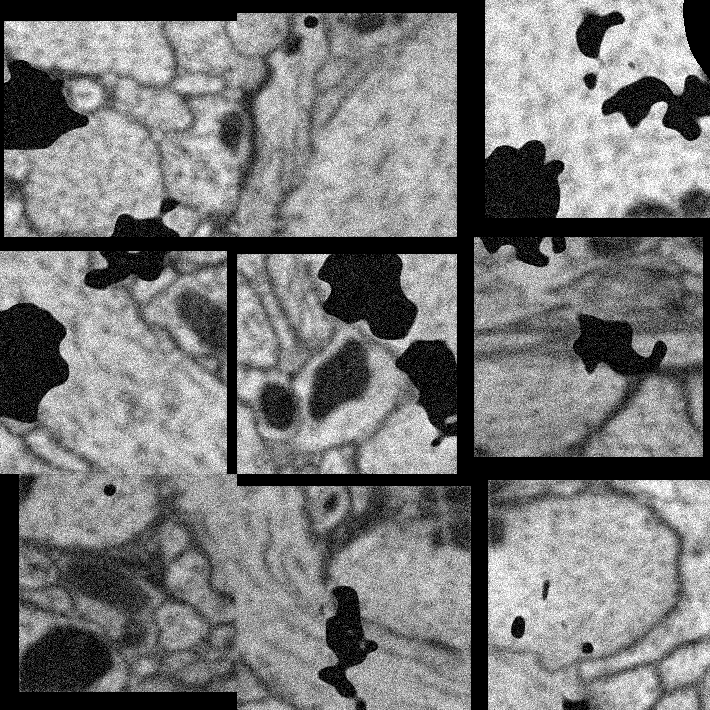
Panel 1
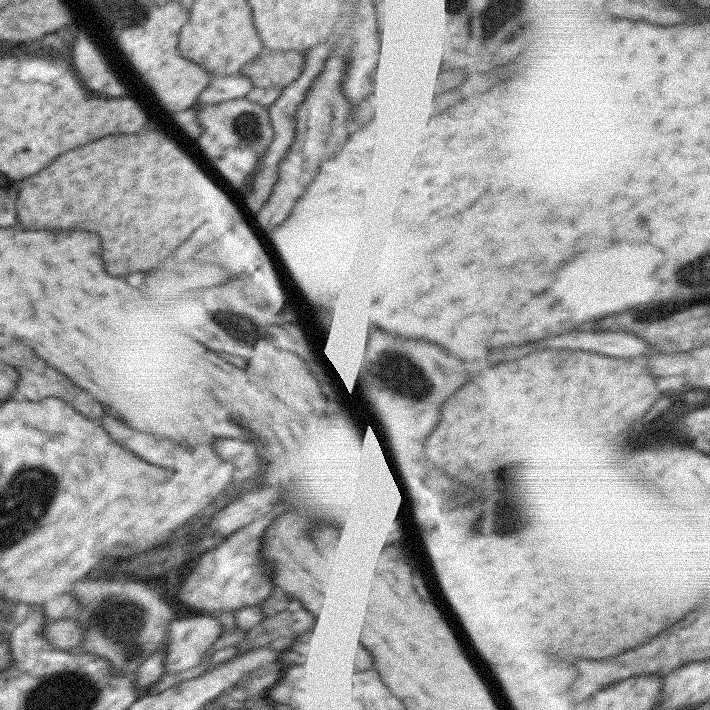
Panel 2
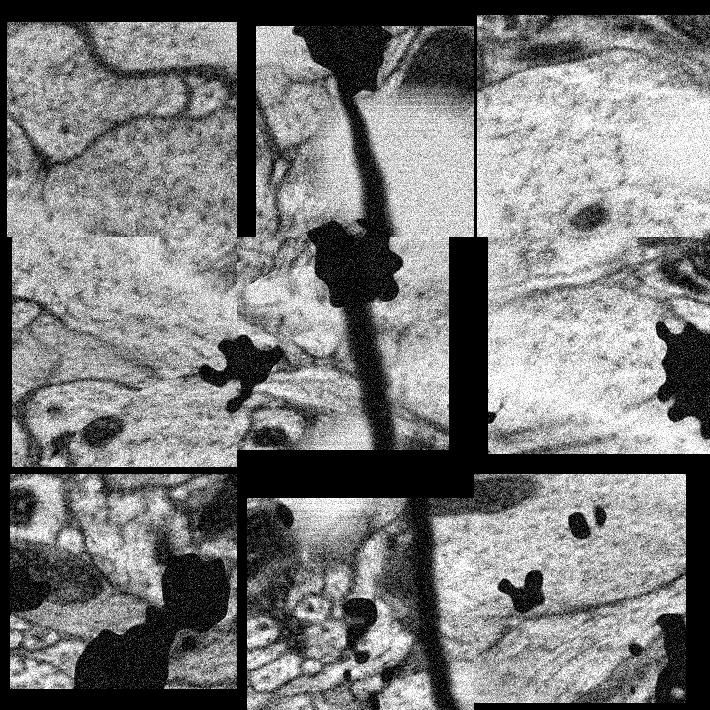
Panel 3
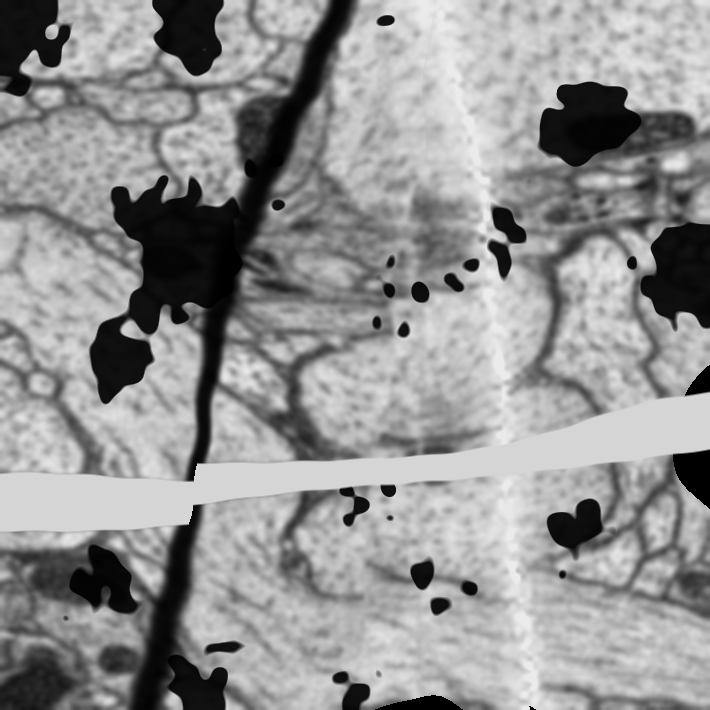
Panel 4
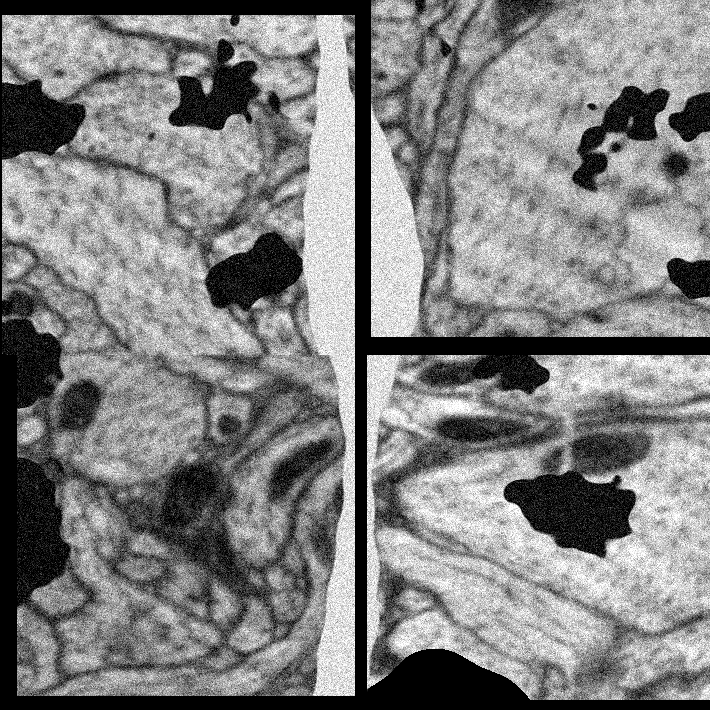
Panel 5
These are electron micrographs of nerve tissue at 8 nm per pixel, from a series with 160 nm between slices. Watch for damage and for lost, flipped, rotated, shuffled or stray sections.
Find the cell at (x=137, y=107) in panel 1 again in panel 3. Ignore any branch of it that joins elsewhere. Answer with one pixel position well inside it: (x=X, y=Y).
(x=290, y=112)

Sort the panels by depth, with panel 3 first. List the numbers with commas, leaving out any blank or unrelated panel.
3, 5, 2, 1, 4

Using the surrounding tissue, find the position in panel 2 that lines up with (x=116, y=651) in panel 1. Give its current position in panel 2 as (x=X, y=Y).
(x=108, y=684)

